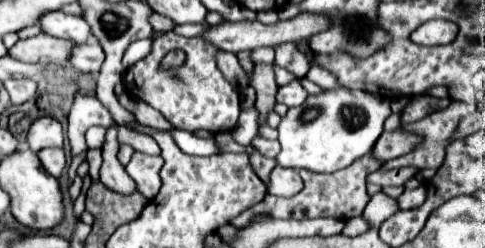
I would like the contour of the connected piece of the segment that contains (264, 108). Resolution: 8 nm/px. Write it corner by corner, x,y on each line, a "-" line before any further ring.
254,62
254,70
252,70
252,86
258,94
258,100
256,100
256,108
258,108
258,126
266,124
266,118
268,114
272,112
276,100
276,82
274,82
274,70
270,64
264,64
264,62

